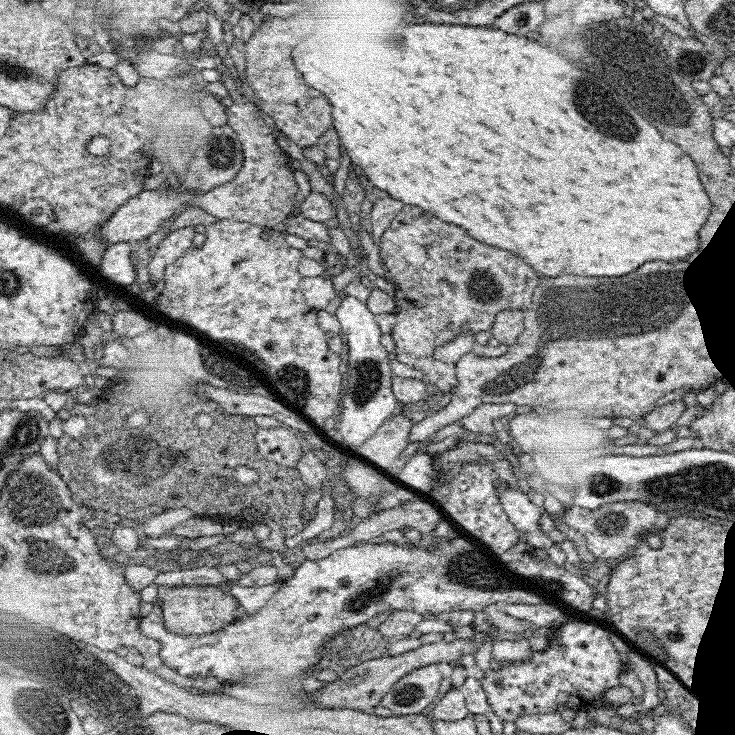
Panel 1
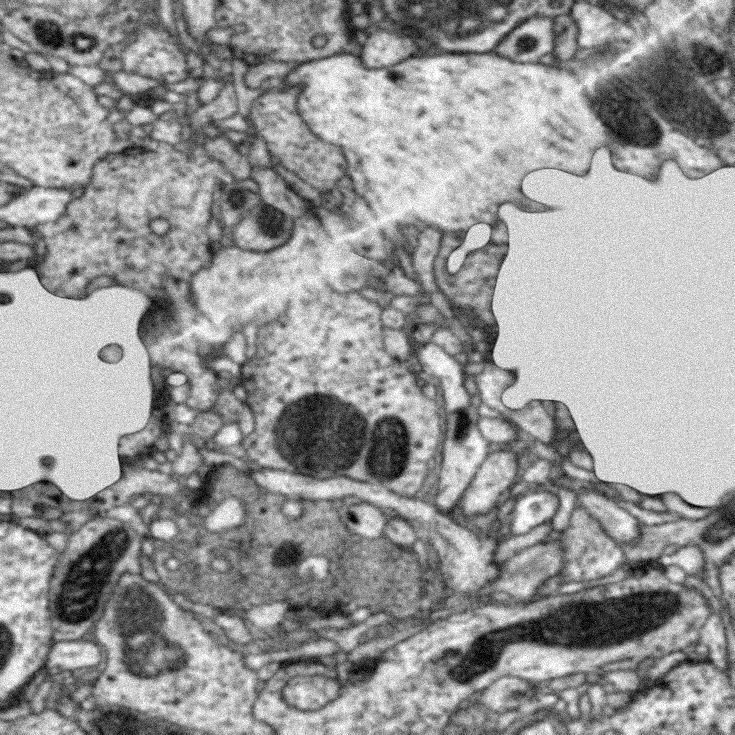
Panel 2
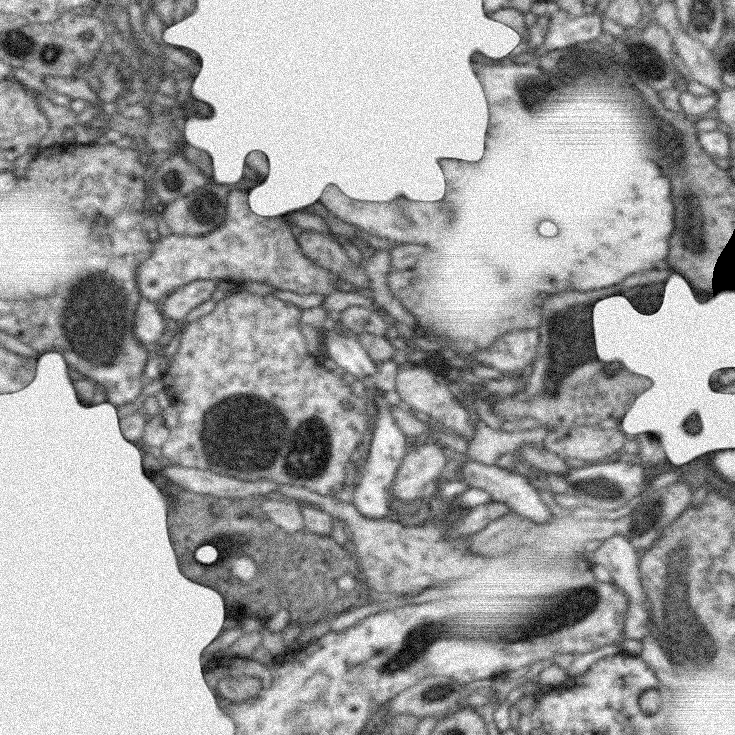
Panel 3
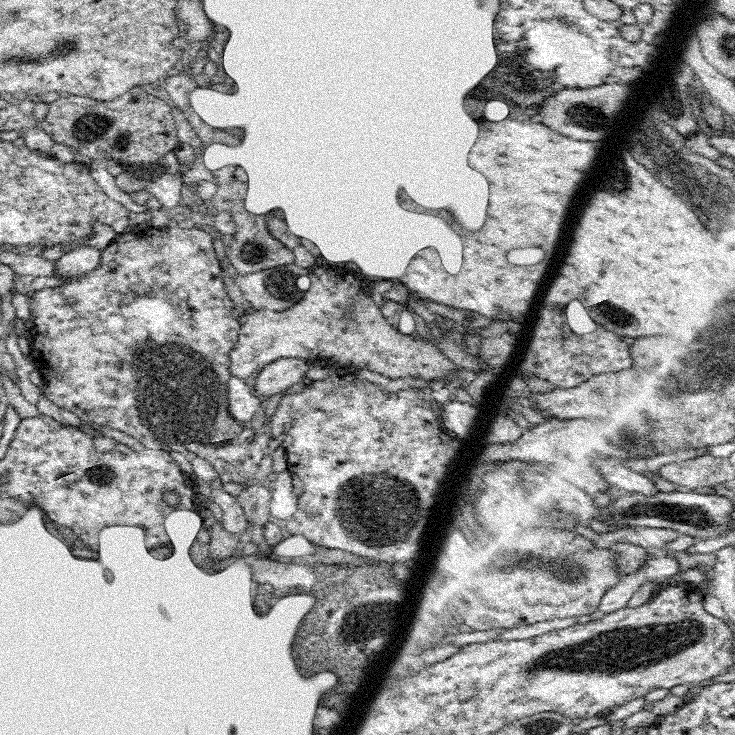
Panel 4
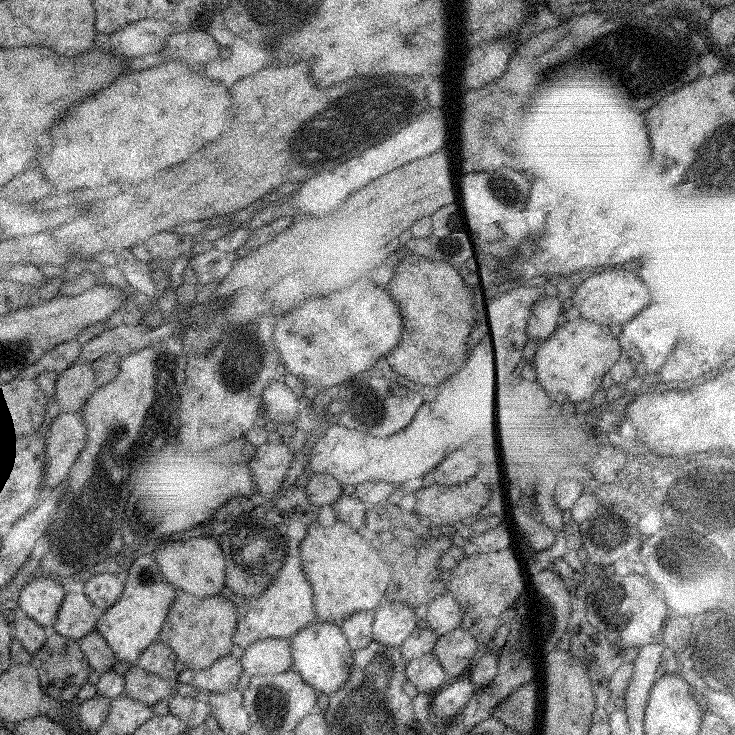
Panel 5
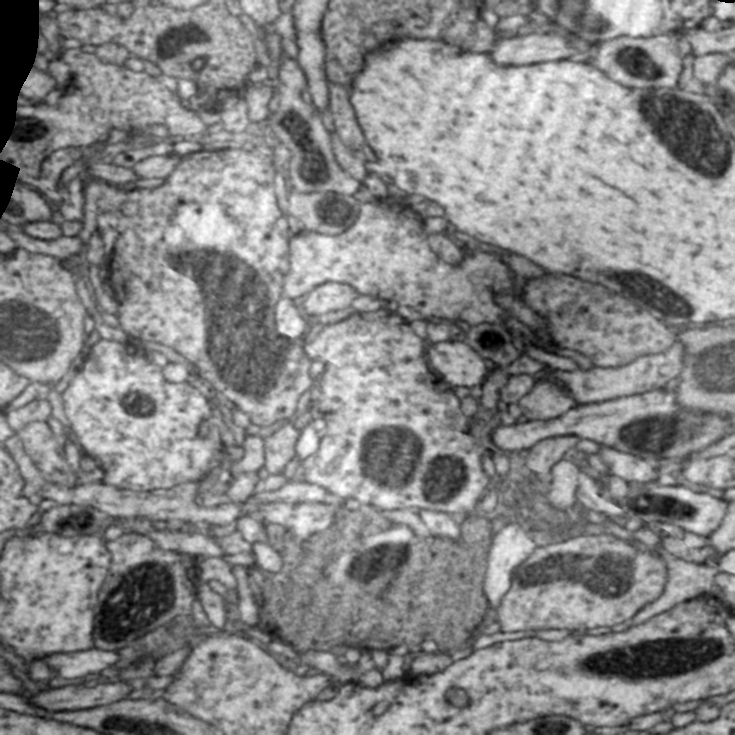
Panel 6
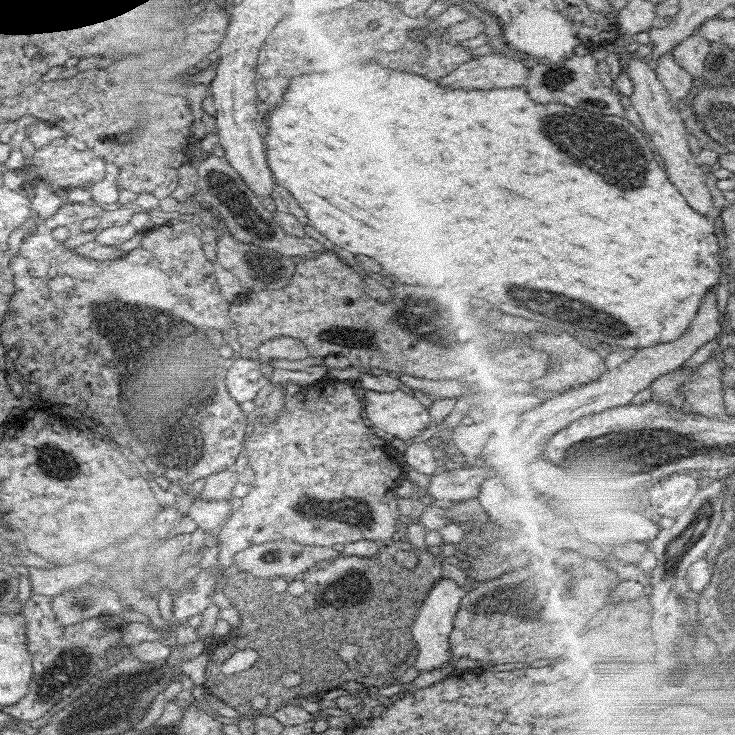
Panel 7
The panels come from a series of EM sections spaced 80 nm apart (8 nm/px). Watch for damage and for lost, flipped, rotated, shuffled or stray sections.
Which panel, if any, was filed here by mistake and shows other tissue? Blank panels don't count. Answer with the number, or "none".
5

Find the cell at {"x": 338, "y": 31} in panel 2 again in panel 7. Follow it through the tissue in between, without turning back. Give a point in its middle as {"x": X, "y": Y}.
{"x": 370, "y": 30}

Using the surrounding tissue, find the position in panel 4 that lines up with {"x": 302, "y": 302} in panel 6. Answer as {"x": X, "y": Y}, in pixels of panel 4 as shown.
{"x": 258, "y": 377}

